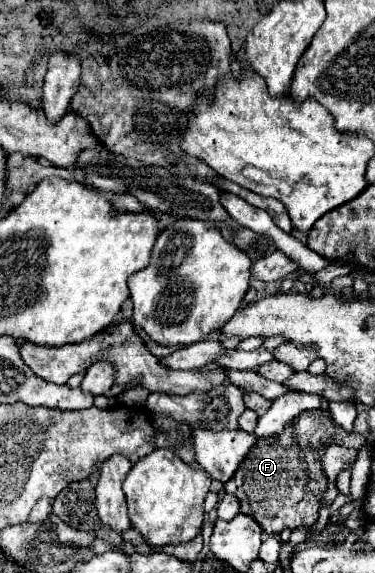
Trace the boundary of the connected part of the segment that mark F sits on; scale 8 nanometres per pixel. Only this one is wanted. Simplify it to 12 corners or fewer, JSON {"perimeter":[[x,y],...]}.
{"perimeter":[[260,439],[226,493],[268,535],[314,525],[324,447]]}

